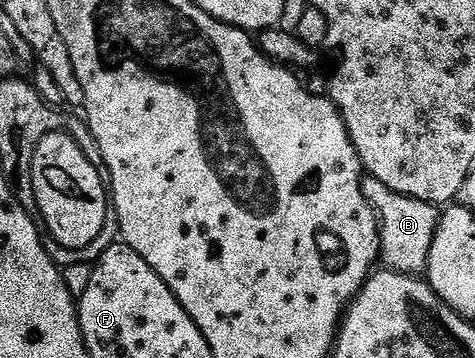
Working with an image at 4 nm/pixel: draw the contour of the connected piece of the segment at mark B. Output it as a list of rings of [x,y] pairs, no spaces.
[[[368,175],[361,178],[361,190],[369,206],[377,210],[377,226],[381,232],[380,260],[384,268],[395,273],[424,274],[429,267],[431,243],[435,239],[437,224],[441,221],[438,206],[423,199],[399,195],[399,191],[391,191],[387,183],[379,183],[379,179]]]

